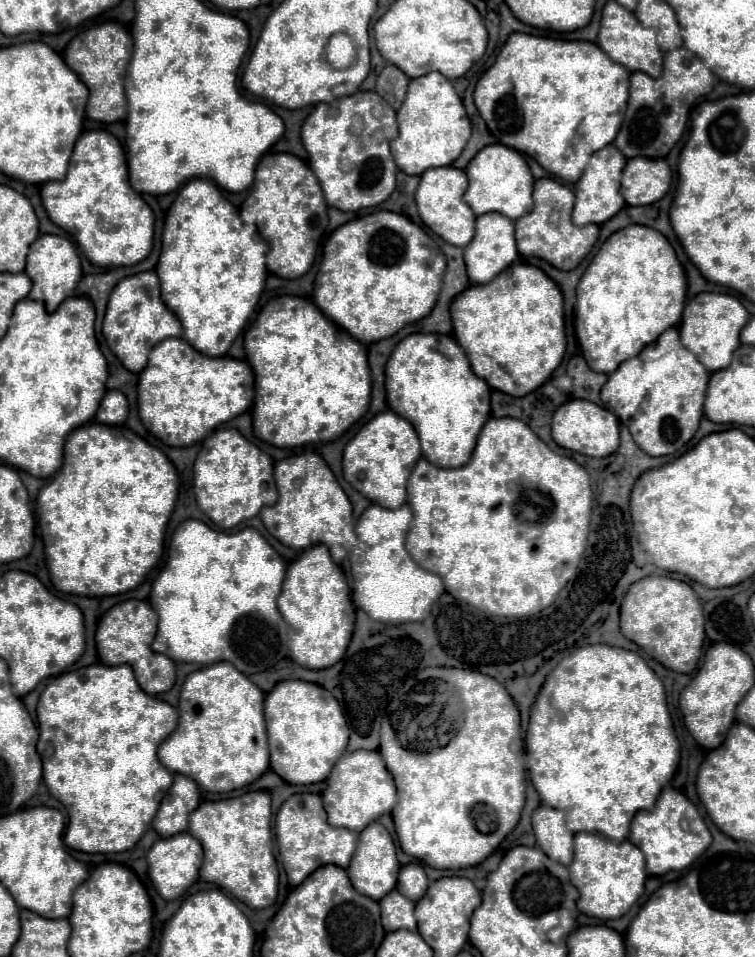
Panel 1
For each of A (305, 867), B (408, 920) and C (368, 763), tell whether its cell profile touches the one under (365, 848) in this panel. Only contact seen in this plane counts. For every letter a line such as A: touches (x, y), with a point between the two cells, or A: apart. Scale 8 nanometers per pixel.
A: touches (354, 851)
B: touches (387, 894)
C: touches (368, 825)

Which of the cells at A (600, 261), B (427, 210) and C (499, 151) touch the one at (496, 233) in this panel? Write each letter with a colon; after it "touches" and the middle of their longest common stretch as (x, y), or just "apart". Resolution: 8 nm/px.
A: apart
B: touches (474, 232)
C: touches (499, 214)

